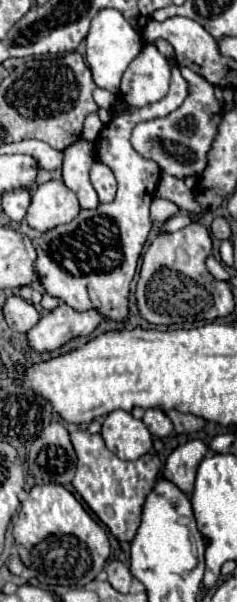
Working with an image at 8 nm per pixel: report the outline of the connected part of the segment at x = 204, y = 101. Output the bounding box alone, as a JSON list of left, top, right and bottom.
[131,68,221,180]

